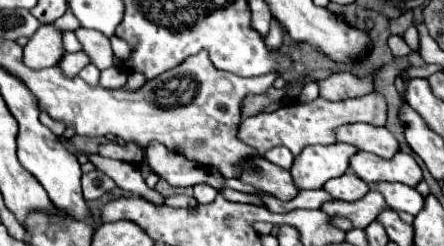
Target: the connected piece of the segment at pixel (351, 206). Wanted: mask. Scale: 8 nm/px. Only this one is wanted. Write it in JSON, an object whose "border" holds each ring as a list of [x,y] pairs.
{"border":[[[369,191],[365,197],[359,201],[343,201],[343,199],[331,199],[321,205],[321,211],[325,211],[331,217],[345,217],[353,223],[357,229],[365,229],[375,217],[379,215],[379,209],[385,209],[383,197],[379,193]]]}

